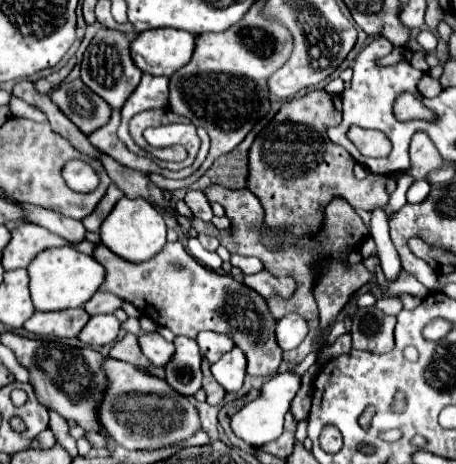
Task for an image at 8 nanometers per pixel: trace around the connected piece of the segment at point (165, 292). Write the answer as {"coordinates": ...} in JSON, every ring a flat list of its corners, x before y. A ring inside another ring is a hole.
{"coordinates":[[167,241,165,247,145,263,129,263,127,259,113,255,105,245,99,245,93,257,107,269,101,291,115,293,123,301,135,305,141,315,149,315,157,325,169,327,175,335,191,339,205,329,229,335,245,353,247,373,251,375,269,375,279,369,283,349,277,345,277,321,269,315,267,301,231,275,219,275,199,265,179,241]]}

